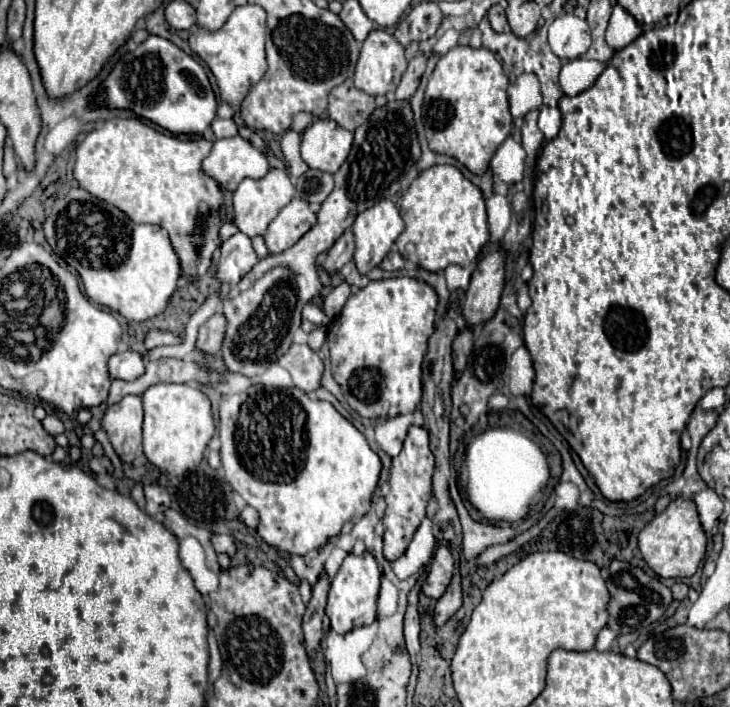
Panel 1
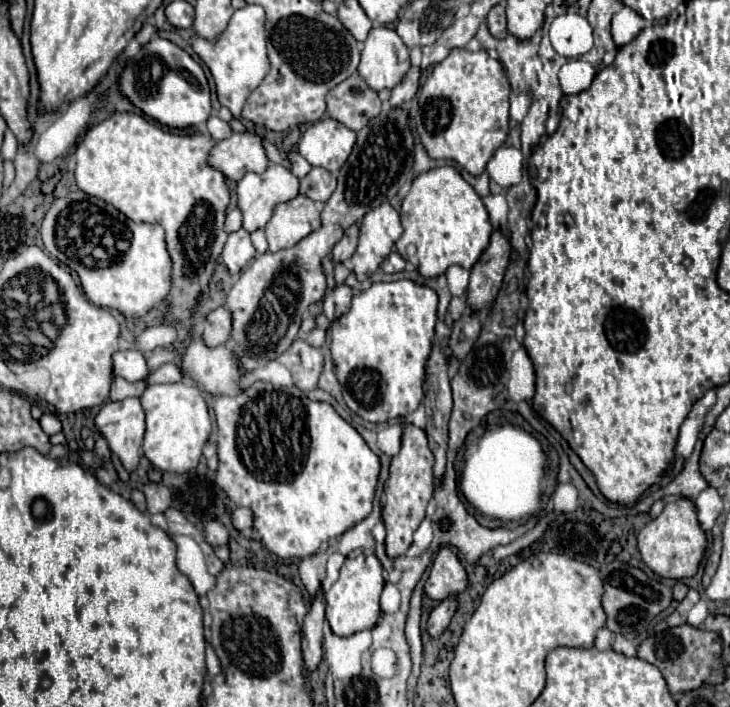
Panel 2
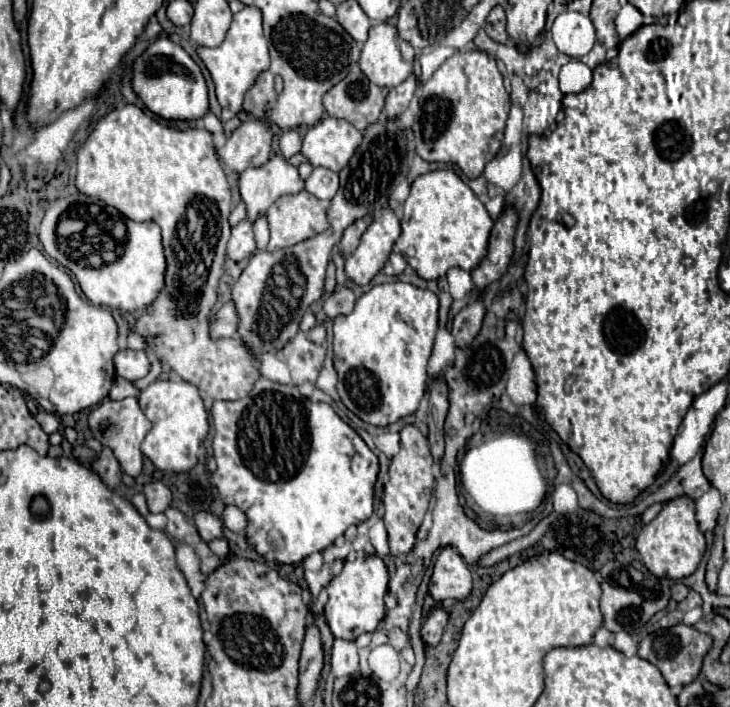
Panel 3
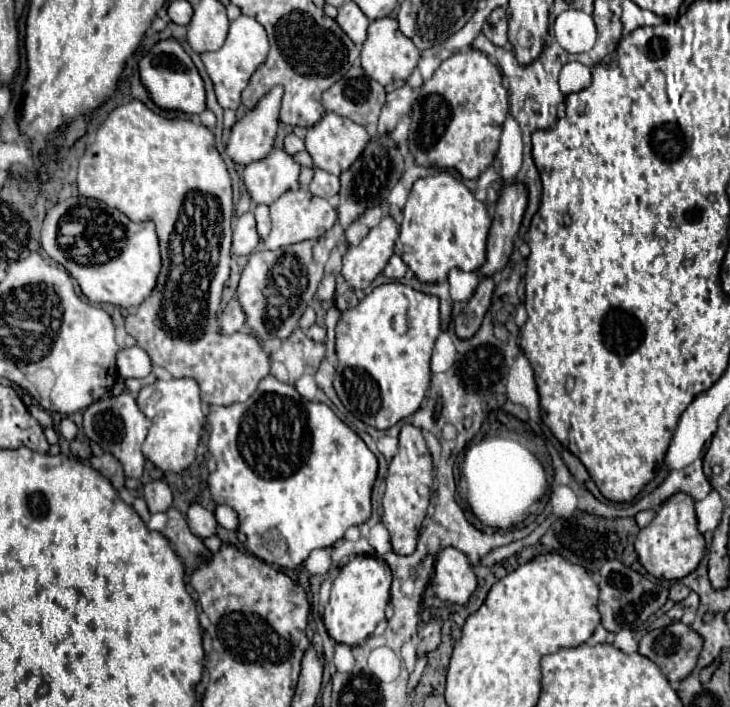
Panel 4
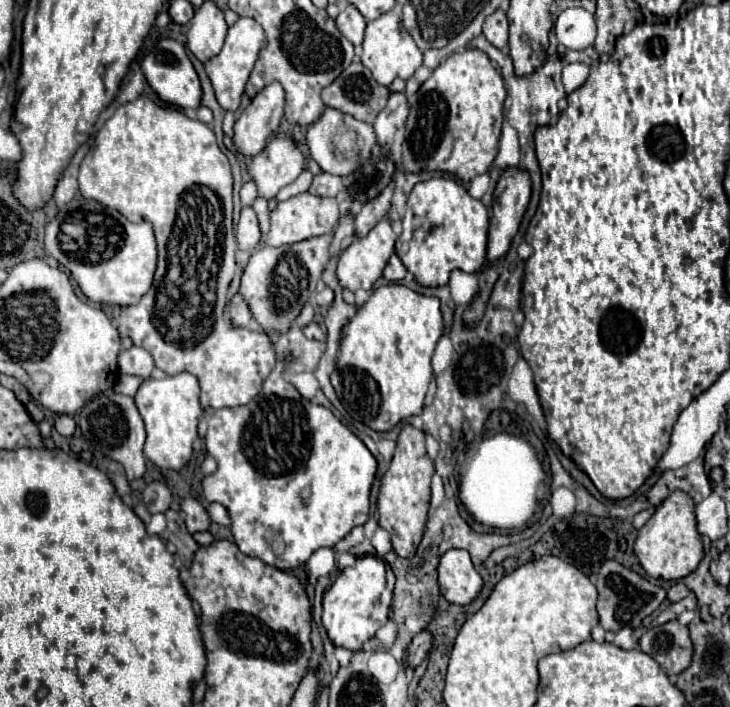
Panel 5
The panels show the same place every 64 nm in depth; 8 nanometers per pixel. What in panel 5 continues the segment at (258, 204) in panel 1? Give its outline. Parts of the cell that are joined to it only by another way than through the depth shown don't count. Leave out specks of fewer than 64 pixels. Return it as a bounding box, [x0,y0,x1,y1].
[248,134,304,200]

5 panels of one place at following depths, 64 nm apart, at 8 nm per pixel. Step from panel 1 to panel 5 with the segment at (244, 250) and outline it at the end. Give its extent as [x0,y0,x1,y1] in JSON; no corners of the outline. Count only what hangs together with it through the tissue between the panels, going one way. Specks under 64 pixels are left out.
[236,208,260,250]

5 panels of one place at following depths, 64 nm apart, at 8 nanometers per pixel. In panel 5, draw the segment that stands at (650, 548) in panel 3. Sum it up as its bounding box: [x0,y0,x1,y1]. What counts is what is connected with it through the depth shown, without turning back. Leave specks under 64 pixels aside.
[634,490,704,580]

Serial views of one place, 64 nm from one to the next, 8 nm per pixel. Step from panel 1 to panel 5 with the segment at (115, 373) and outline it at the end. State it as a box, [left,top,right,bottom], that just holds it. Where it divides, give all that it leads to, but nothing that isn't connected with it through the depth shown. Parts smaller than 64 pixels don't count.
[118,346,154,378]

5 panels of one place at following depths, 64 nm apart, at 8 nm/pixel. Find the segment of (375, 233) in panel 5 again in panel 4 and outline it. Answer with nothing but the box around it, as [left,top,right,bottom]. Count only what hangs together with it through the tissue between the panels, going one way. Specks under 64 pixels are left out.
[342,216,398,288]

